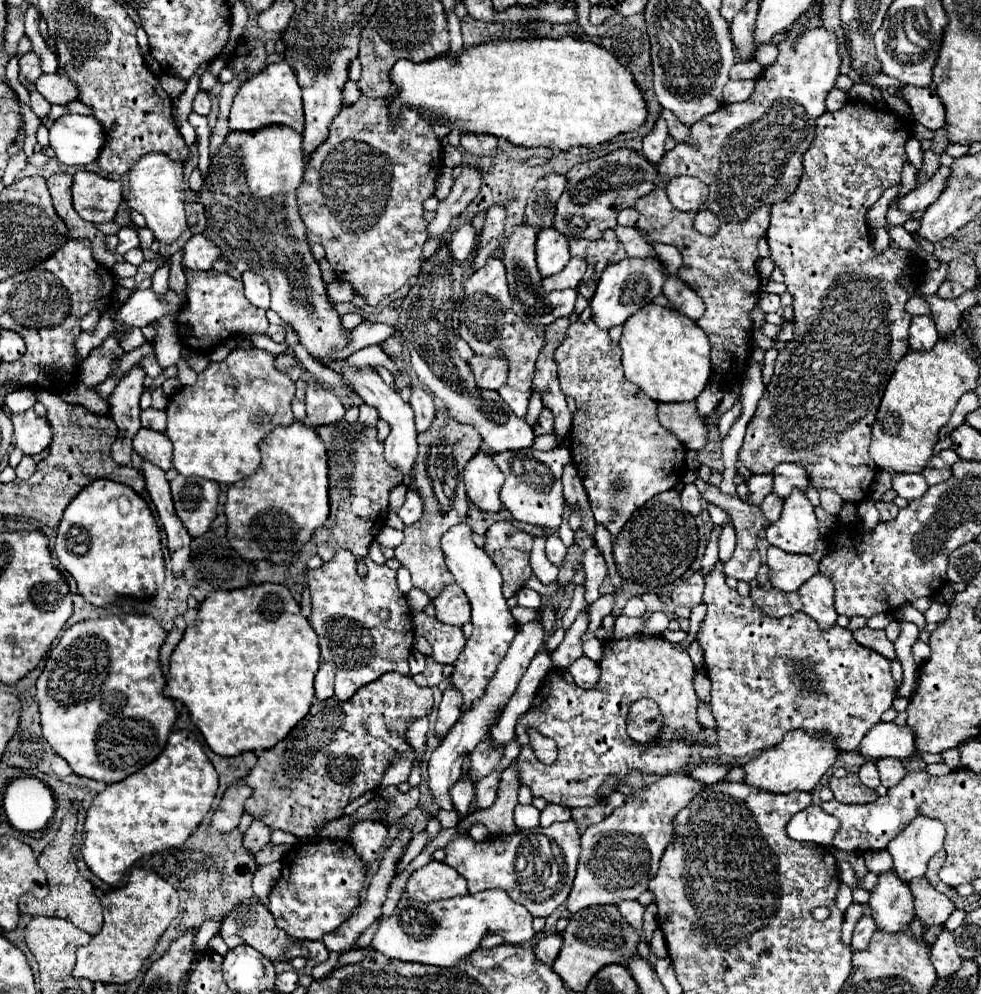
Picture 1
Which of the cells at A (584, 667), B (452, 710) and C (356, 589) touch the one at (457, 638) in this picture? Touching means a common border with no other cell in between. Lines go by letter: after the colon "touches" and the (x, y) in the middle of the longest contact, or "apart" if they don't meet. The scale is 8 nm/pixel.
A: apart
B: apart
C: touches (412, 625)

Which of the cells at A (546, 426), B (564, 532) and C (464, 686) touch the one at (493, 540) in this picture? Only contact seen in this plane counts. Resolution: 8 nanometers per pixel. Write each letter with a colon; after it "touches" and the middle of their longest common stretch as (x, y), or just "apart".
A: apart
B: apart
C: touches (498, 571)

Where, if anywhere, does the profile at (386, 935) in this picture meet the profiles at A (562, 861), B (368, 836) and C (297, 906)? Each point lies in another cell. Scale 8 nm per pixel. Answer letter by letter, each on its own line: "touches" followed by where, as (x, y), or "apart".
A: touches (508, 895)
B: apart
C: apart

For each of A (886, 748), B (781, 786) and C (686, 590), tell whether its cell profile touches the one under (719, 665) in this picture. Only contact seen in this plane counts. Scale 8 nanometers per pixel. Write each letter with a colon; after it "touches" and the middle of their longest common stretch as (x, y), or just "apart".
A: touches (866, 733)
B: touches (807, 732)
C: touches (703, 589)

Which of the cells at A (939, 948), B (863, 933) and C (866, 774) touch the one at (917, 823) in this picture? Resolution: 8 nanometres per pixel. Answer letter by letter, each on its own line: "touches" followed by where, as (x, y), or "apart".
A: apart
B: apart
C: apart

